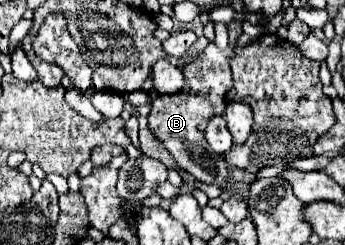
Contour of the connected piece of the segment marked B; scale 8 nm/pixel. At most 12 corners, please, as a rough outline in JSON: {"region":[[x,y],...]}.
{"region":[[230,50],[182,66],[150,102],[148,128],[178,166],[224,188],[226,162],[198,124],[224,112]]}

